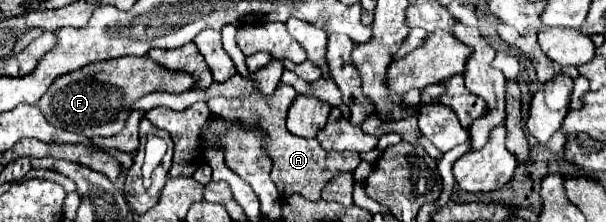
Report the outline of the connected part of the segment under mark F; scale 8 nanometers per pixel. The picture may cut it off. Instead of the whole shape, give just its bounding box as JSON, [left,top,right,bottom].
[39,55,195,137]

